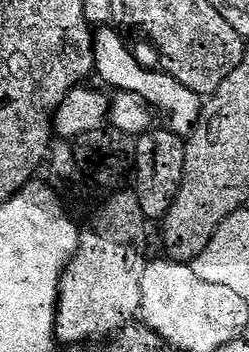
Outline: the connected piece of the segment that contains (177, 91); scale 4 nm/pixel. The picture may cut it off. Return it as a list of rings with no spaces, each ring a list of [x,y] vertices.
[[[102,28],[94,34],[94,74],[97,77],[102,77],[111,86],[111,91],[135,94],[143,98],[157,113],[159,110],[166,117],[165,125],[172,133],[189,136],[194,130],[194,125],[198,123],[199,116],[202,114],[203,99],[196,92],[192,92],[192,88],[184,88],[184,84],[180,84],[180,80],[176,80],[171,74],[167,74],[158,68],[155,68],[155,70],[145,70],[138,63],[137,56],[126,47],[125,40],[116,31],[110,29]]]

